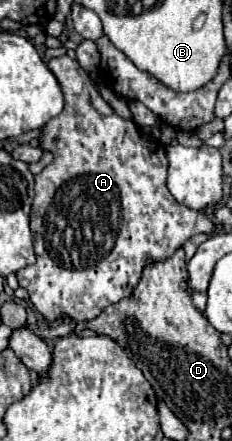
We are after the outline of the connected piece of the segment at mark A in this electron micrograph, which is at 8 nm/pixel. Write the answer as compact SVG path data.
M63 55L63 57L51 59L47 65L49 65L49 69L53 71L53 75L57 77L57 81L59 81L59 85L63 89L65 109L43 127L45 131L43 131L43 135L39 139L41 147L49 149L55 155L55 159L39 175L35 175L35 199L33 199L33 211L31 211L31 231L33 231L33 247L35 247L37 261L33 265L27 265L21 271L17 271L17 279L19 279L19 285L29 291L29 297L31 297L35 309L45 319L55 321L55 319L61 319L61 317L71 317L73 321L89 321L89 319L95 319L105 307L109 307L109 305L121 301L123 297L131 295L133 287L141 279L141 271L147 265L147 259L155 259L155 261L167 259L169 255L173 255L175 249L183 247L189 237L193 237L197 233L211 233L215 229L215 223L209 217L205 217L203 213L193 211L193 209L177 203L173 199L173 195L169 195L169 189L165 185L165 179L167 179L167 155L165 155L165 147L159 141L155 141L153 137L145 135L133 121L121 119L109 107L109 103L101 97L101 93L97 91L97 87L93 85L93 81L87 77L89 73L77 63L77 59L71 59L69 55Z

